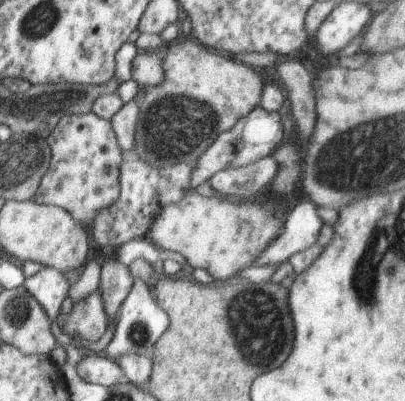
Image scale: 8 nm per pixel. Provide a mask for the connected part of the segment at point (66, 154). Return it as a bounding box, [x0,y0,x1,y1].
[32,113,123,228]

